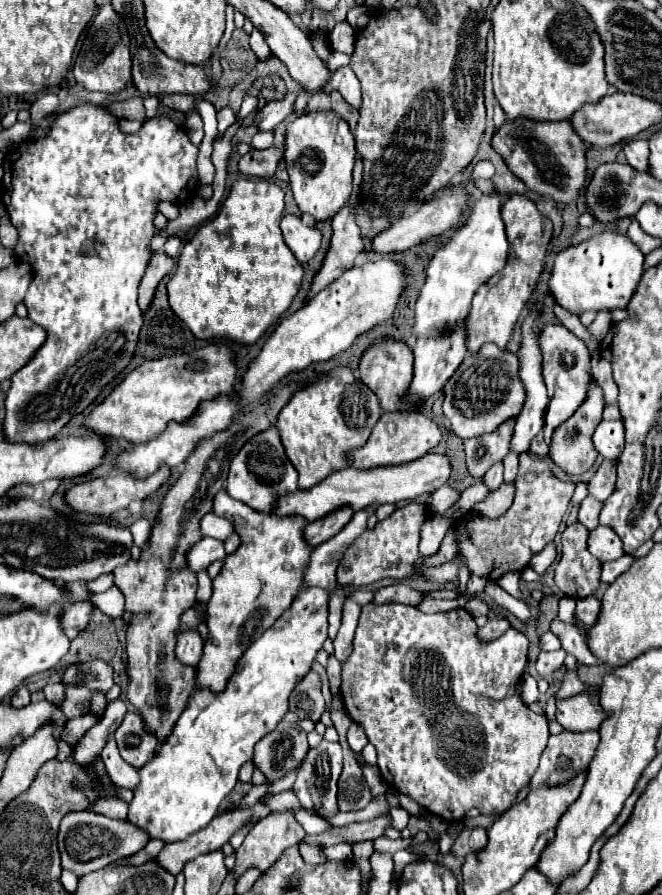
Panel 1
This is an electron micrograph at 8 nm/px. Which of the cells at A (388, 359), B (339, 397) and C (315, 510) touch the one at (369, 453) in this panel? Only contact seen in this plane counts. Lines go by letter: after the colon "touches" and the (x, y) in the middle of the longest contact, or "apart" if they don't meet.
A: touches (392, 411)
B: touches (366, 441)
C: touches (389, 464)

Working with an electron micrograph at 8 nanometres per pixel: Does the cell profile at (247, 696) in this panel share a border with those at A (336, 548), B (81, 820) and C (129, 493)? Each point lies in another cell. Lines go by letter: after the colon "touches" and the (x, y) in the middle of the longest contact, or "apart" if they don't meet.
A: touches (318, 586)
B: touches (139, 827)
C: apart

